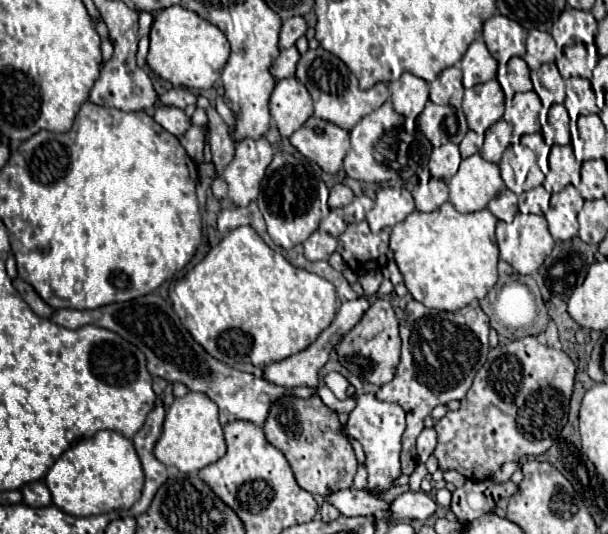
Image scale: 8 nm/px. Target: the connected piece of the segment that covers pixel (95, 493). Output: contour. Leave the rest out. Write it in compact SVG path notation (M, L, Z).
M98 431L94 437L72 445L46 475L54 505L76 517L90 517L114 509L130 509L142 493L144 471L130 439L118 431Z

